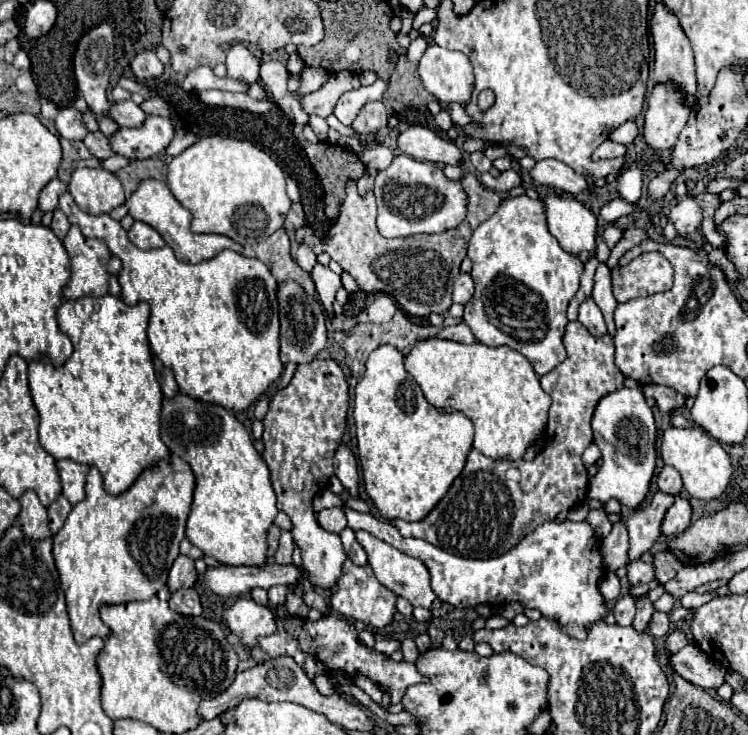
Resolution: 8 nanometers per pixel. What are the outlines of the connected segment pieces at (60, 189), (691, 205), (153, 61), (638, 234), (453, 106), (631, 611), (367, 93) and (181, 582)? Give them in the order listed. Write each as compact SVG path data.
M58 177L52 179L42 191L40 191L40 199L38 199L38 209L44 213L52 213L58 205L58 197L60 193L64 193L68 187L66 183L62 183Z
M686 197L682 201L678 201L670 215L668 215L668 221L674 223L678 235L686 237L686 235L692 235L700 223L702 223L702 209L700 205L694 201L694 197Z
M140 51L136 53L136 57L130 63L134 75L138 81L146 81L152 77L160 77L164 73L164 65L158 61L158 57L154 55L154 51Z
M628 229L626 233L624 233L624 237L622 237L622 241L610 251L610 253L618 253L618 257L622 255L622 253L626 253L628 249L632 249L632 247L636 247L642 239L646 239L646 233L644 233L644 229Z
M440 103L440 105L442 105L442 109L446 109L446 111L450 113L452 121L454 121L456 125L466 125L466 123L470 123L470 117L466 115L466 111L464 111L464 107L462 107L460 103Z
M630 595L626 597L620 597L612 609L614 617L616 617L616 623L618 625L632 625L634 621L634 615L636 615L636 605L634 605L634 599Z
M378 79L376 83L368 85L368 87L360 87L356 91L348 91L340 97L336 109L334 109L334 115L338 117L338 121L342 125L352 125L356 113L360 111L360 107L368 101L378 101L382 97L382 93L388 89L388 81L384 79Z
M178 555L172 569L170 569L170 577L168 577L168 587L170 591L178 591L182 587L192 587L198 579L194 561L186 555Z

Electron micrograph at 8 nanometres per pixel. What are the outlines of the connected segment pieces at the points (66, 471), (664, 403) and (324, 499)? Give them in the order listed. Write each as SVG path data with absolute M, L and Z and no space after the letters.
M62 459L56 461L56 469L60 475L60 483L62 483L62 495L76 505L78 501L84 499L84 483L86 483L86 473L88 473L88 465L80 465L76 461L70 459Z
M644 385L642 391L646 397L652 397L656 401L660 411L666 411L666 413L684 407L684 401L686 401L684 395L680 395L678 391L674 391L670 387L664 387L664 385Z
M326 490L318 494L314 498L314 501L313 501L314 511L317 513L326 507L335 507L336 502L342 502L342 499L334 495L331 491Z

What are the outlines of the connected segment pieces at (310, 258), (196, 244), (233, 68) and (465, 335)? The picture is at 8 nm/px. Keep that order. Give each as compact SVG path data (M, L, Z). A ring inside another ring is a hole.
M300 245L296 251L296 263L306 271L312 273L314 265L316 265L316 255L312 253L312 249L308 249L308 245Z
M144 179L144 181L140 181L140 185L136 187L136 191L126 201L126 207L128 207L128 213L136 221L142 221L142 223L154 227L162 235L162 239L166 241L166 245L172 247L174 253L176 253L176 257L180 261L184 261L184 263L200 263L204 259L212 259L222 249L242 251L242 247L236 245L228 237L220 237L220 235L196 235L196 233L192 233L190 231L190 221L192 221L190 211L184 209L176 201L176 197L172 195L172 191L168 189L168 185L164 181L158 181L158 179Z
M232 45L226 53L226 69L228 77L244 81L248 85L256 83L260 79L258 75L258 59L244 47L244 45Z
M458 323L458 325L452 325L452 327L446 327L438 333L440 339L450 339L450 341L458 341L458 343L476 343L478 339L474 337L472 329L466 325L466 323Z

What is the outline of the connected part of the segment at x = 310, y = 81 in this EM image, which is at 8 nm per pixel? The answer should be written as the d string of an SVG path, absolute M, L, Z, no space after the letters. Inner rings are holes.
M304 67L300 79L300 93L312 93L328 81L328 73L320 67Z

